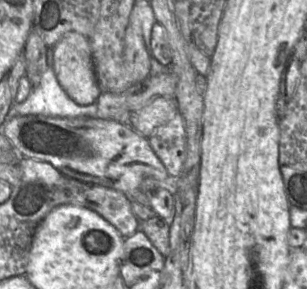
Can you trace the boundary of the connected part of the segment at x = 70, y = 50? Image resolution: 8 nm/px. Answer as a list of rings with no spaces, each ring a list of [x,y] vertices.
[[[76,31],[65,33],[53,47],[53,70],[73,101],[89,105],[98,100],[102,91],[94,71],[89,38]]]

